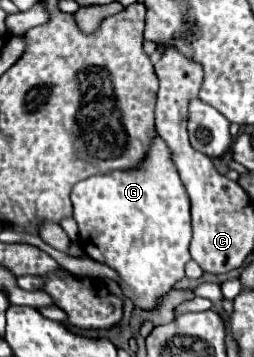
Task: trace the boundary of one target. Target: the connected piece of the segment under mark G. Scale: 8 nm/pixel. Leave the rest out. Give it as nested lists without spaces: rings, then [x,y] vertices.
[[[155,133],[147,157],[133,169],[111,171],[105,175],[93,175],[79,181],[71,191],[73,219],[79,225],[79,243],[91,259],[109,265],[119,273],[117,285],[121,293],[133,301],[135,309],[153,311],[159,307],[161,299],[185,277],[185,263],[191,259],[191,219],[189,219],[189,197],[177,175],[177,167],[171,159],[167,143]]]

